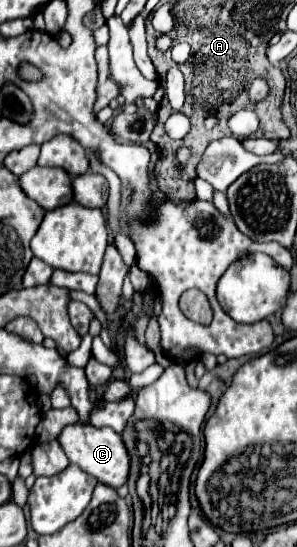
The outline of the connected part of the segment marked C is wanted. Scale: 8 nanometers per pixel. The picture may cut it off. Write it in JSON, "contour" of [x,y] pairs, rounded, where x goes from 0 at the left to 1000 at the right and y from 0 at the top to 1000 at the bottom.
{"contour":[[[239,775],[219,779],[212,790],[192,801],[226,830],[226,837],[259,848],[286,867],[320,870],[340,885],[360,885],[374,892],[401,892],[428,881],[434,874],[434,856],[441,856],[441,837],[434,826],[414,812],[407,793],[394,793],[374,782],[320,782],[320,779],[279,779],[279,775]]]}

